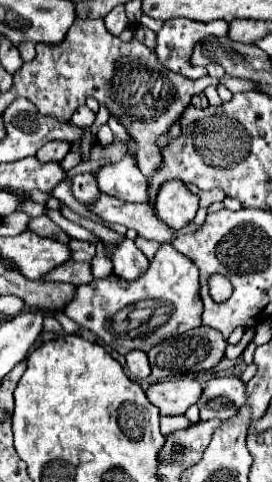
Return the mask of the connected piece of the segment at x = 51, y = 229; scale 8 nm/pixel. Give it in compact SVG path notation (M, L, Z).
M48 215L32 219L28 223L28 229L34 231L34 233L38 233L40 237L50 237L50 239L56 239L56 241L62 241L62 243L70 243L72 241L72 237L66 231L62 231Z

